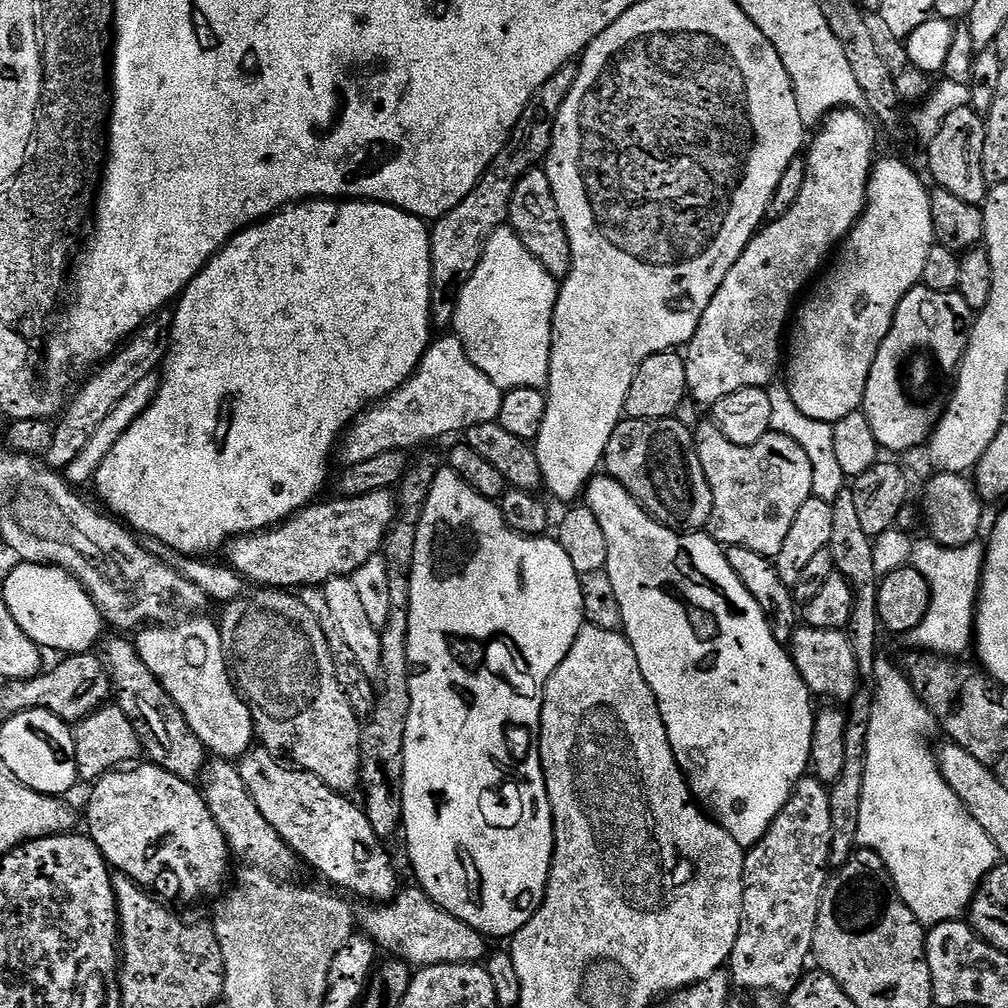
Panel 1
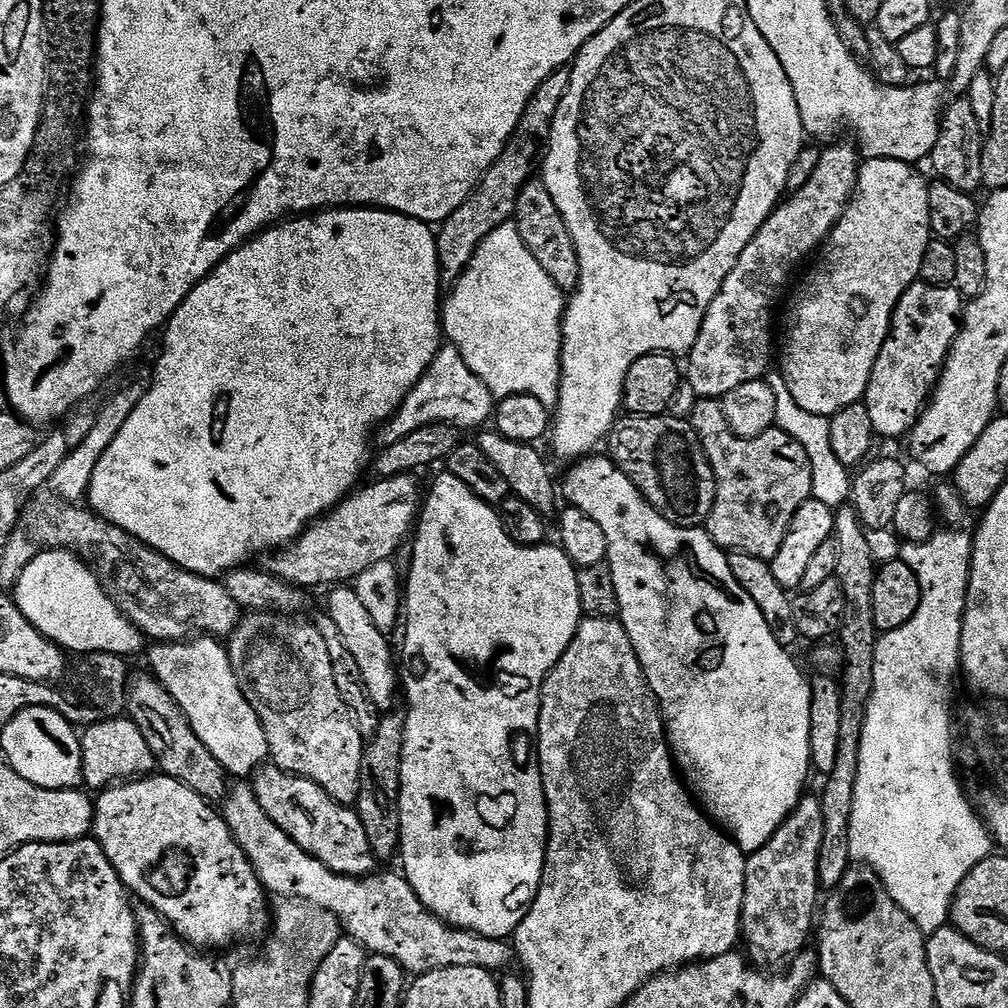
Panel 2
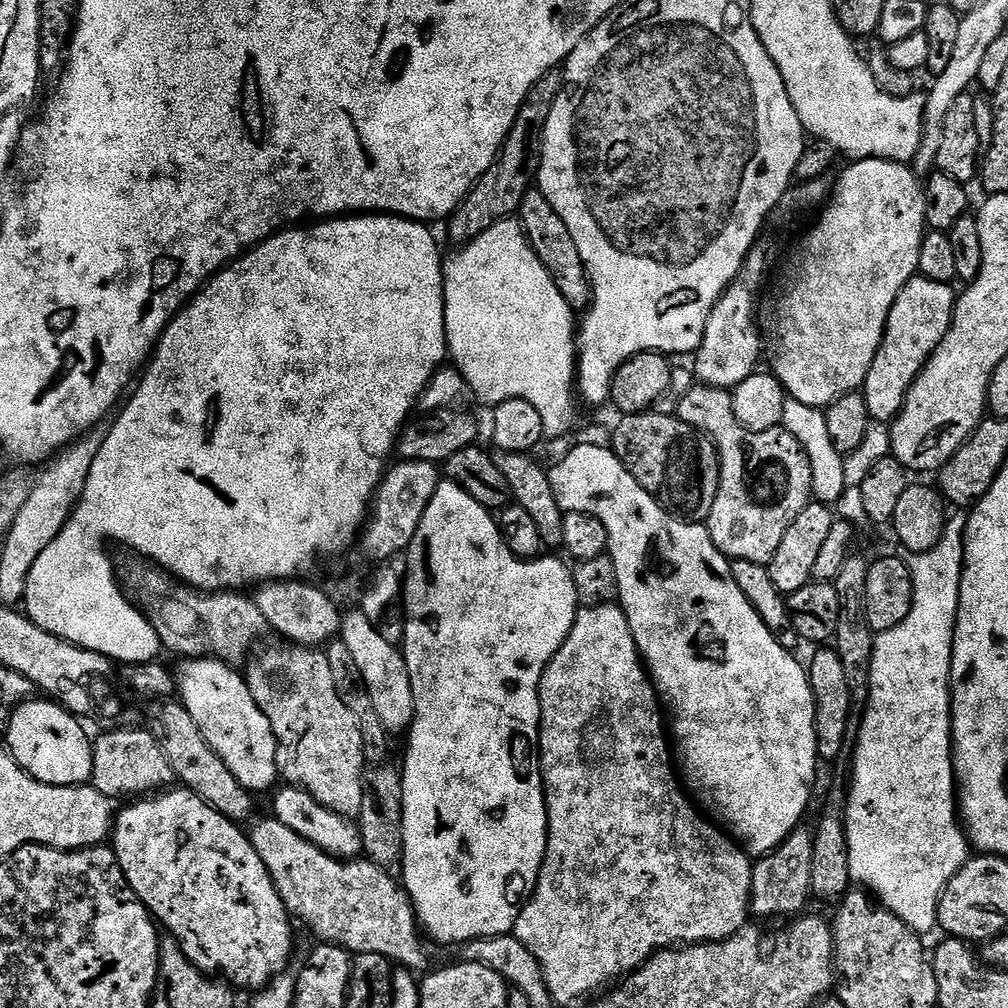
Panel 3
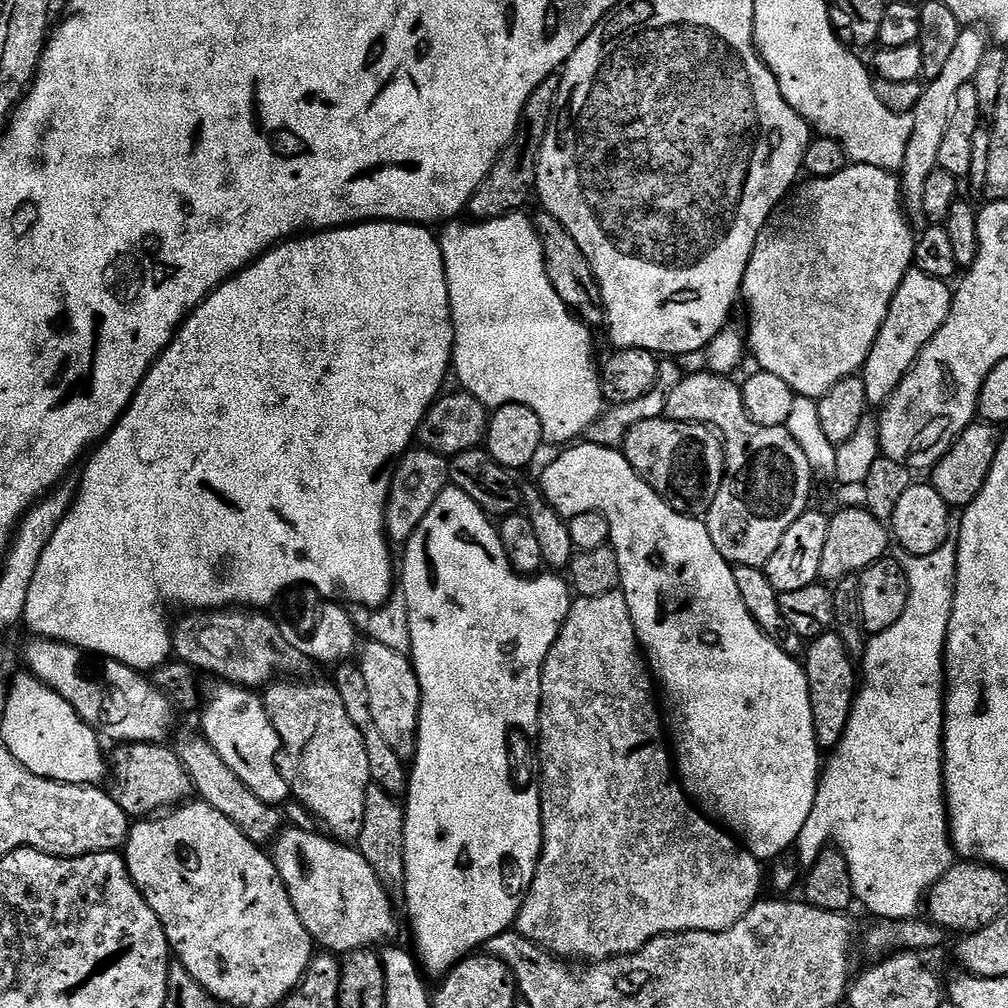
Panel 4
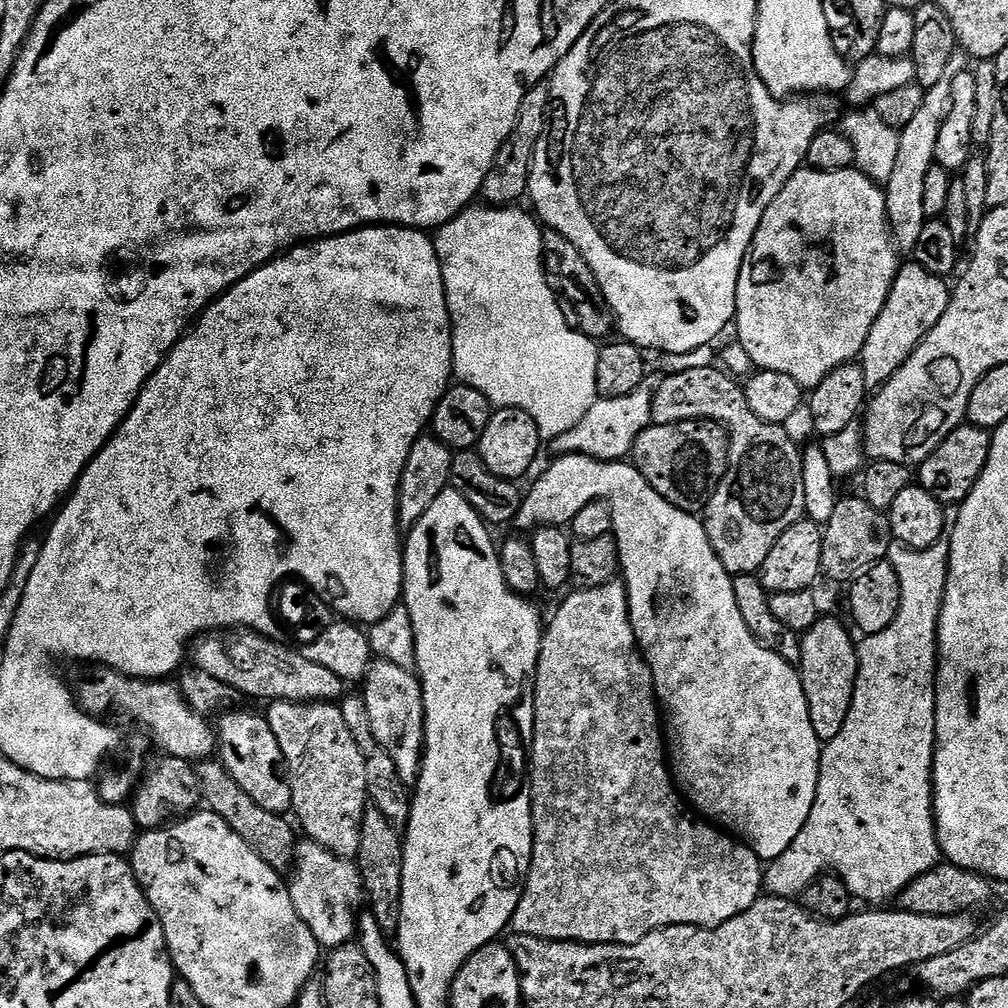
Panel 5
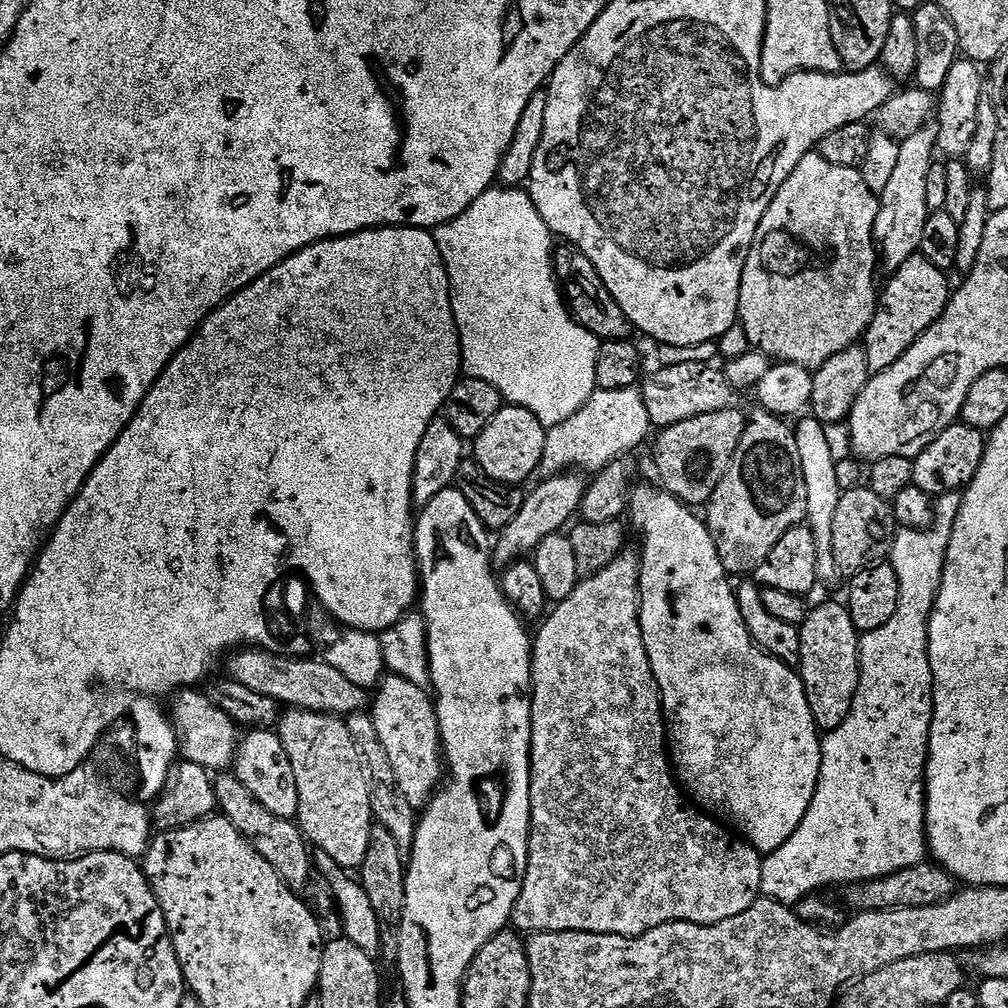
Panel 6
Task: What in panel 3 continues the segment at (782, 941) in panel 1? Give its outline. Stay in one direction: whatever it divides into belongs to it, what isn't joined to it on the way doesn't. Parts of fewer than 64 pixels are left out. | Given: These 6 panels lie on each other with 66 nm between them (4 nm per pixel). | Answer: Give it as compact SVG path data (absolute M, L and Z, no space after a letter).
M801 826L792 831L773 852L761 856L752 865L752 899L750 912L756 916L795 917L803 913L812 896L810 886L810 858L812 832Z

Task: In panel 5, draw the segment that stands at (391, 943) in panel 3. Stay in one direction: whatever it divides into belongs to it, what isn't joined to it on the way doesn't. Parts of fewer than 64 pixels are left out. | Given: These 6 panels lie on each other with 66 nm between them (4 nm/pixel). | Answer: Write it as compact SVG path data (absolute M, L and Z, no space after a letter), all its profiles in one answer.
M307 838L301 839L296 845L296 859L290 869L290 879L287 881L290 898L294 902L294 910L314 934L321 949L331 950L349 943L357 935L358 909L356 907L365 899L364 879L360 876L359 867L351 859L336 856L330 850L323 848L318 842Z

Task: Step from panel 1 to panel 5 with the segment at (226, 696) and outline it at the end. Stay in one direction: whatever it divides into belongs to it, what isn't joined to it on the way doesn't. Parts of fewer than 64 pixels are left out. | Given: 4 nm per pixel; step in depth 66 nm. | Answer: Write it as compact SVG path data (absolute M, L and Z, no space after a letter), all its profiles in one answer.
M245 710L225 712L218 720L218 756L226 770L262 806L262 810L288 814L292 812L292 795L287 779L282 775L280 743L274 738L267 719Z

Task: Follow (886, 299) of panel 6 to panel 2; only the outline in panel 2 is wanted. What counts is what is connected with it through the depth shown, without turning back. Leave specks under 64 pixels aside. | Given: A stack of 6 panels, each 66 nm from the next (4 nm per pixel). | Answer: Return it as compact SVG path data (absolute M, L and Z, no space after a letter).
M915 282L903 289L900 293L900 301L892 310L892 328L888 331L886 342L882 350L877 354L874 362L874 370L868 379L868 389L864 392L863 404L866 410L870 410L870 422L874 422L874 430L877 437L900 436L907 437L916 424L916 419L924 411L933 388L940 380L940 371L944 369L944 363L948 361L948 351L956 341L956 335L960 332L960 326L964 319L966 301L955 287L939 288L933 284Z

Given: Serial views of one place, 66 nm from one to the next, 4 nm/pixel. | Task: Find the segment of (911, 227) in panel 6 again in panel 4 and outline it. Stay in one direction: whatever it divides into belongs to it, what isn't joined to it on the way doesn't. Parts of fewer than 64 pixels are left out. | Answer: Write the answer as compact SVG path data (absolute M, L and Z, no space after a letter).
M968 26L961 31L958 42L954 46L951 57L946 61L946 67L938 78L927 81L922 98L918 98L918 106L913 108L912 133L910 143L906 146L906 158L899 170L900 190L904 201L904 210L909 217L923 217L922 198L924 197L926 181L938 166L938 150L942 146L942 138L946 134L946 126L950 126L952 107L956 105L958 90L972 83L974 74L978 74L978 65L982 63L982 54L990 46L990 40L979 27Z

